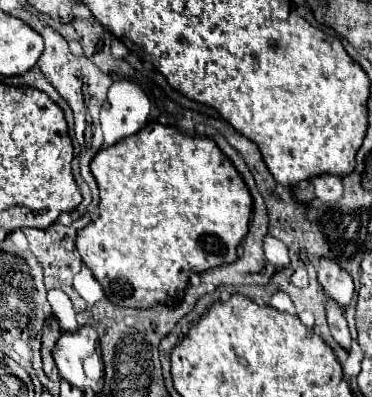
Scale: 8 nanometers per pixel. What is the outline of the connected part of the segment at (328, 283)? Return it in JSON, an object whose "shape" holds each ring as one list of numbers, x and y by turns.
{"shape":[[321,258,319,268,317,268,317,280,321,284,325,298,335,300,339,308,345,310,351,304,351,300,353,300,353,278,337,262,333,262,329,258]]}

